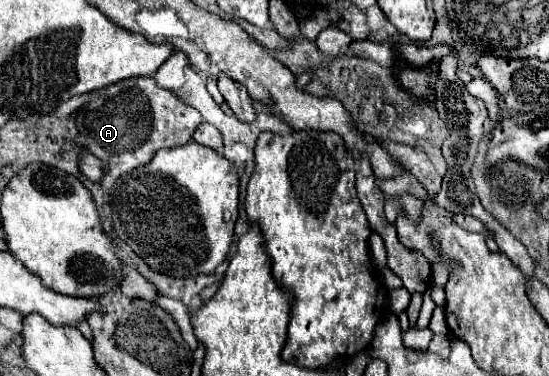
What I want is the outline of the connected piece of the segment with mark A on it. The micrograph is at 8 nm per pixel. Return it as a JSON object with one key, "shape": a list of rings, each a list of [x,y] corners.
{"shape":[[[138,77],[92,91],[88,103],[76,113],[76,127],[82,145],[102,159],[106,173],[114,179],[150,163],[158,149],[186,145],[196,127],[202,123],[200,113],[186,105],[178,95],[158,87],[152,77]]]}

